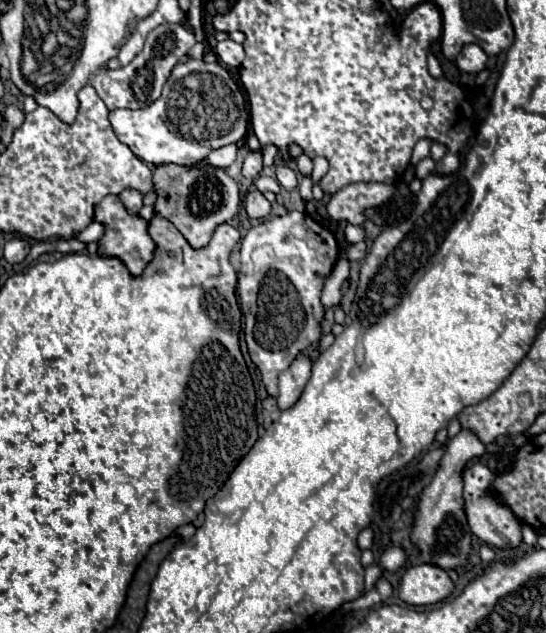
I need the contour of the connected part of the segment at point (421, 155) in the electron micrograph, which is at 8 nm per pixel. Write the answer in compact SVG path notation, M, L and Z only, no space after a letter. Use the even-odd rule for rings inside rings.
M421 139L417 145L415 145L415 149L413 149L413 157L411 157L411 161L409 161L409 165L415 169L415 165L421 161L421 159L425 159L425 157L429 157L429 147L431 147L431 139Z

